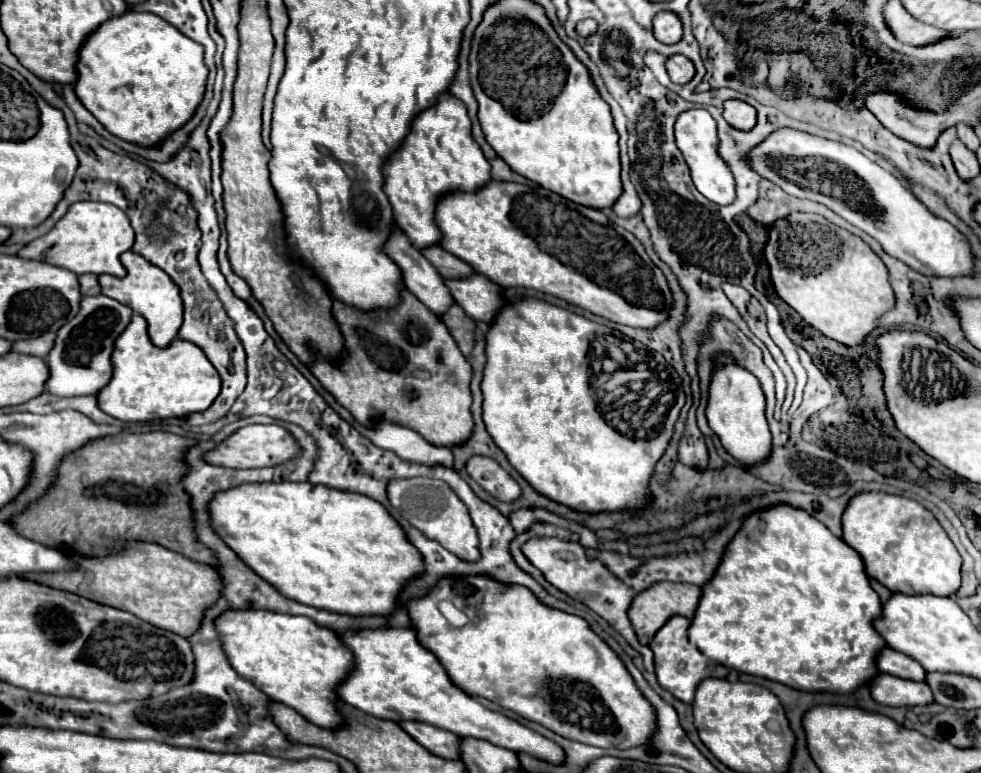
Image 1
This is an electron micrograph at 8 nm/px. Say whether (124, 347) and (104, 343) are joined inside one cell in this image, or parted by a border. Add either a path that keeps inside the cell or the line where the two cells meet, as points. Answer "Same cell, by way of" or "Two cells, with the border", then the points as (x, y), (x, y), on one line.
Two cells, with the border (107, 384), (113, 375), (111, 354), (114, 350), (114, 343), (126, 330), (133, 313)

